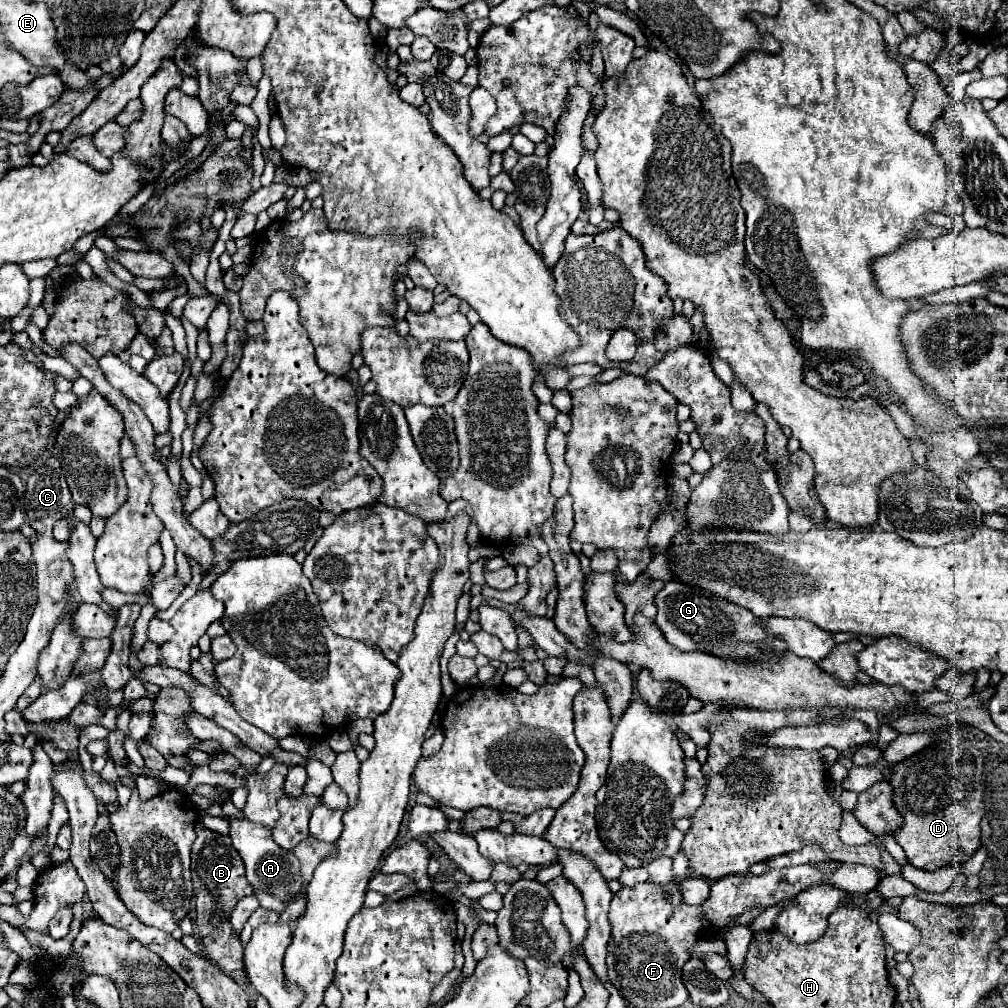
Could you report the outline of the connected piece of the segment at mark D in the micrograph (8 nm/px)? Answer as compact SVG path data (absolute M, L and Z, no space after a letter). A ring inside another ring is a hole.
M936 743L912 757L888 767L894 789L894 807L904 823L894 831L908 863L916 869L936 871L946 865L966 863L980 843L980 819L984 807L984 757L972 743Z

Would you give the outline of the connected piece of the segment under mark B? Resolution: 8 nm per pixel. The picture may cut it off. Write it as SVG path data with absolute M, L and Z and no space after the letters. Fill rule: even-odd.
M202 823L196 825L196 841L192 845L192 879L194 879L194 903L196 903L196 929L200 943L204 945L204 957L224 973L244 971L242 943L236 931L232 931L230 915L240 897L254 893L252 885L246 881L244 863L238 851L232 847L228 835L214 833Z

